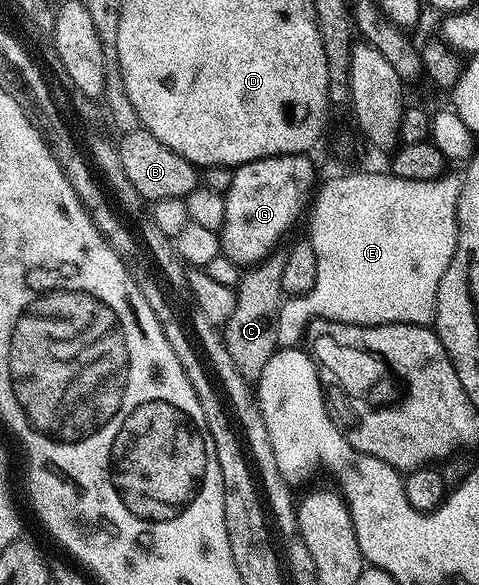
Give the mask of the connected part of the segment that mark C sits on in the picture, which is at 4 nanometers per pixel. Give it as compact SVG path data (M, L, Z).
M279 248L268 254L262 262L257 262L242 271L239 285L235 290L235 310L221 327L224 346L233 358L238 372L246 380L257 380L261 372L265 372L265 364L269 364L269 356L280 349L277 324L279 310L285 301L281 276L286 259L287 250Z

